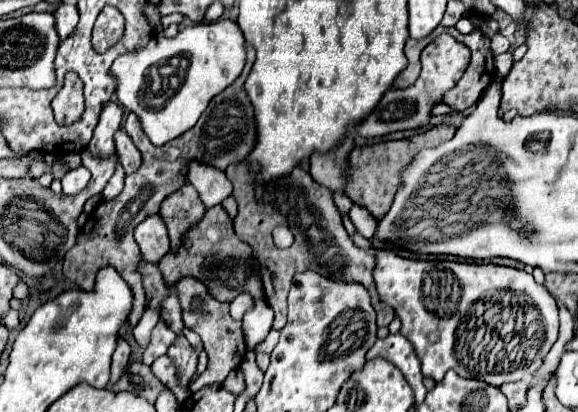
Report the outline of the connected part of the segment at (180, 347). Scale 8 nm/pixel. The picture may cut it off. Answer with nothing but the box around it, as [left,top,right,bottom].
[167,334,198,394]

